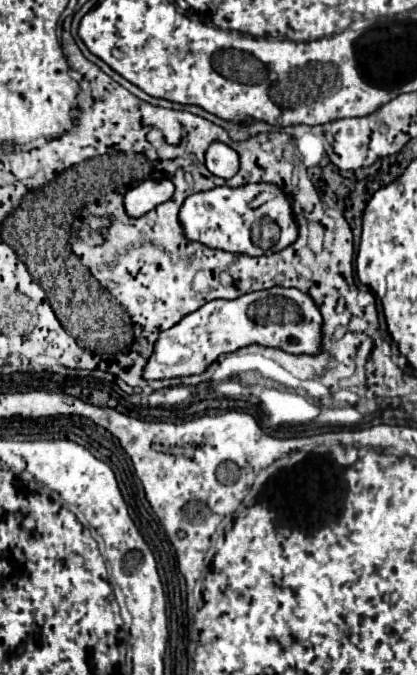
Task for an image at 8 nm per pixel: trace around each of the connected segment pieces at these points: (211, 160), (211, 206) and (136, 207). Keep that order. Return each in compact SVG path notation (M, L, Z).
M214 142L206 150L206 168L214 176L228 180L238 172L238 154L230 146L222 142Z
M246 184L242 188L212 188L186 198L178 214L186 240L200 242L214 250L270 256L296 240L296 222L292 220L290 200L274 184Z
M146 180L134 188L130 188L124 196L124 208L130 218L142 218L152 208L164 204L174 194L174 186L170 180Z

